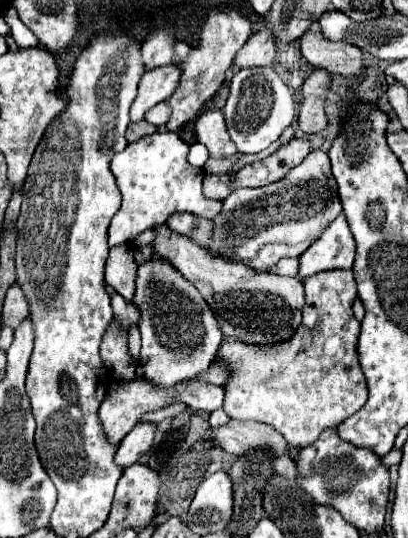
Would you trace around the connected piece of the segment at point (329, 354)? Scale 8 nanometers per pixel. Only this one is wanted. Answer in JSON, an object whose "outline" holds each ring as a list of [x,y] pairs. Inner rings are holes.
{"outline":[[[332,269],[322,271],[312,277],[304,279],[306,289],[306,305],[304,305],[304,319],[298,327],[298,333],[284,345],[274,345],[270,349],[258,349],[258,345],[242,345],[240,341],[230,341],[226,337],[222,341],[220,357],[222,361],[230,361],[234,365],[234,377],[230,385],[226,385],[226,401],[224,411],[232,419],[252,419],[260,423],[272,425],[276,431],[282,433],[288,447],[302,447],[310,445],[320,437],[324,429],[338,427],[344,419],[354,415],[358,409],[364,407],[368,399],[368,387],[364,373],[358,363],[358,335],[360,335],[360,321],[352,313],[352,303],[356,301],[356,281],[352,271]]]}

